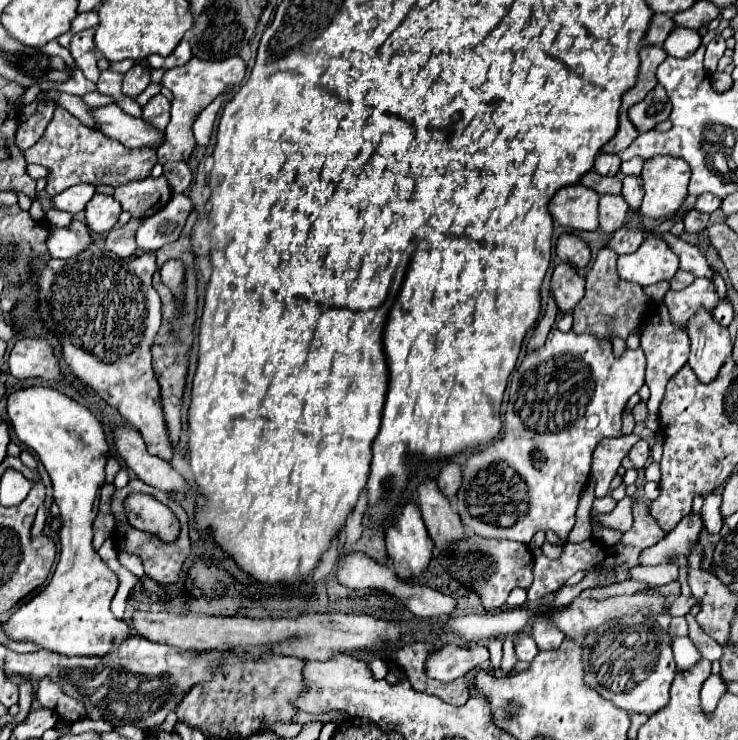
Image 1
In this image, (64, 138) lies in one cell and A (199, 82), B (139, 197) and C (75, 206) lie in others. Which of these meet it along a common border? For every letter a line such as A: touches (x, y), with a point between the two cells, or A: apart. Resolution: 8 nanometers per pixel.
A: touches (156, 156)
B: touches (132, 181)
C: touches (74, 185)

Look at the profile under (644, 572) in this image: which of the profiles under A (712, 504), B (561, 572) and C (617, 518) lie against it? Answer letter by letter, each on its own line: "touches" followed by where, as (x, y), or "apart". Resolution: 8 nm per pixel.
A: apart
B: touches (630, 569)
C: apart

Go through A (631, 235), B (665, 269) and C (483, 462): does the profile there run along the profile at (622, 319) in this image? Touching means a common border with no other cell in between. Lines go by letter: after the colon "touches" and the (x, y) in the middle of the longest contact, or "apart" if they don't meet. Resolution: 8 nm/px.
A: touches (612, 249)
B: touches (622, 277)
C: touches (590, 334)

